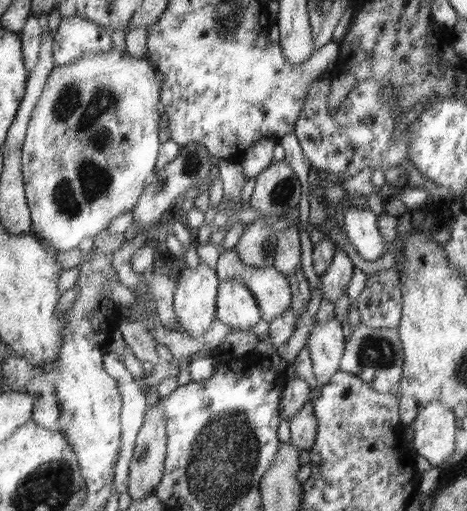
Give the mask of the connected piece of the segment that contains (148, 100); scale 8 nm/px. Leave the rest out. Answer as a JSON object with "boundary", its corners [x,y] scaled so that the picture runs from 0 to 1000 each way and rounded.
{"boundary":[[[246,96],[231,102],[184,102],[169,117],[152,125],[120,129],[105,143],[92,180],[86,184],[84,198],[71,215],[62,233],[56,268],[47,286],[47,342],[51,348],[51,374],[64,407],[64,429],[69,434],[64,454],[75,466],[92,468],[105,481],[122,491],[152,489],[165,485],[182,466],[203,466],[221,450],[227,450],[233,438],[270,415],[281,415],[287,403],[296,399],[298,386],[304,384],[304,372],[313,360],[332,342],[338,297],[345,290],[340,274],[340,231],[345,223],[336,219],[340,207],[340,164],[336,164],[336,141],[319,129],[315,115],[291,115],[276,104]]]}

